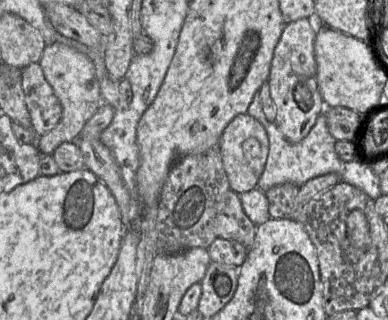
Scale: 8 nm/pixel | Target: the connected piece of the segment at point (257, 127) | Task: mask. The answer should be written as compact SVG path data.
M247 113L239 114L223 130L219 145L230 189L240 195L257 188L269 152L268 136L262 124Z

